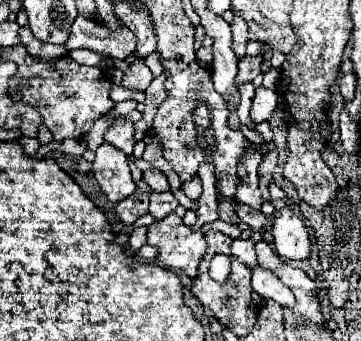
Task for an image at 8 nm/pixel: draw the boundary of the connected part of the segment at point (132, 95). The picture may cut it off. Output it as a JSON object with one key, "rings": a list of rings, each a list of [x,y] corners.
{"rings":[[[112,83],[112,89],[110,89],[110,99],[112,99],[114,103],[128,101],[128,99],[142,103],[142,101],[144,101],[144,93],[136,91],[136,89],[126,89],[124,85],[116,85],[116,83]]]}

